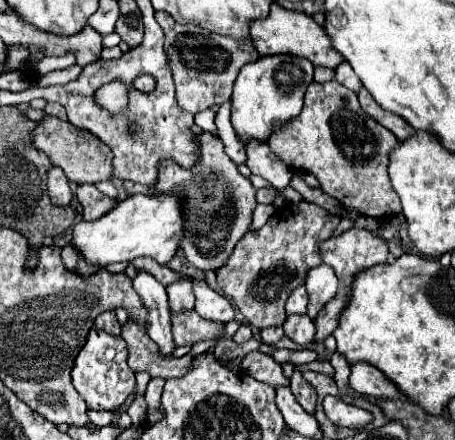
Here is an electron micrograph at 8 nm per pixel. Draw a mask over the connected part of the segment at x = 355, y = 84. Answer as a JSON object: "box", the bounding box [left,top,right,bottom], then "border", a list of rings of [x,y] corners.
{"box":[336,61,362,93],"border":[[[346,61],[336,67],[336,81],[342,83],[344,87],[348,87],[348,89],[354,91],[354,93],[358,93],[360,87],[362,87],[360,79],[354,75],[354,71],[350,71],[350,65],[348,65]]]}

